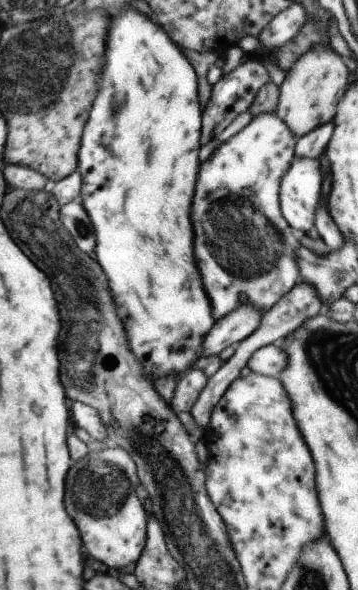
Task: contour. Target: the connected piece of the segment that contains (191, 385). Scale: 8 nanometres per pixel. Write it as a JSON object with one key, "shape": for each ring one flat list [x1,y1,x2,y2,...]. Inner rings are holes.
{"shape":[[193,367,188,373,177,377,176,380,176,387,172,399,170,399,170,407,173,407,175,412,190,411,190,407,194,405,194,401,202,391,202,387,206,385,206,375]]}

